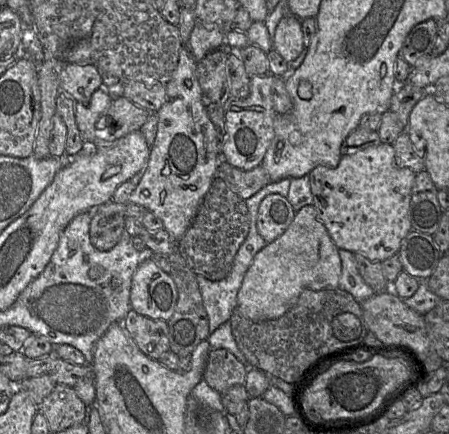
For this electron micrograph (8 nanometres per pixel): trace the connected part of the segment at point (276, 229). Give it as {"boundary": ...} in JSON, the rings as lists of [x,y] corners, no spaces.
{"boundary":[[[273,193],[261,201],[257,214],[257,231],[268,243],[280,237],[292,223],[296,211],[286,196]]]}

